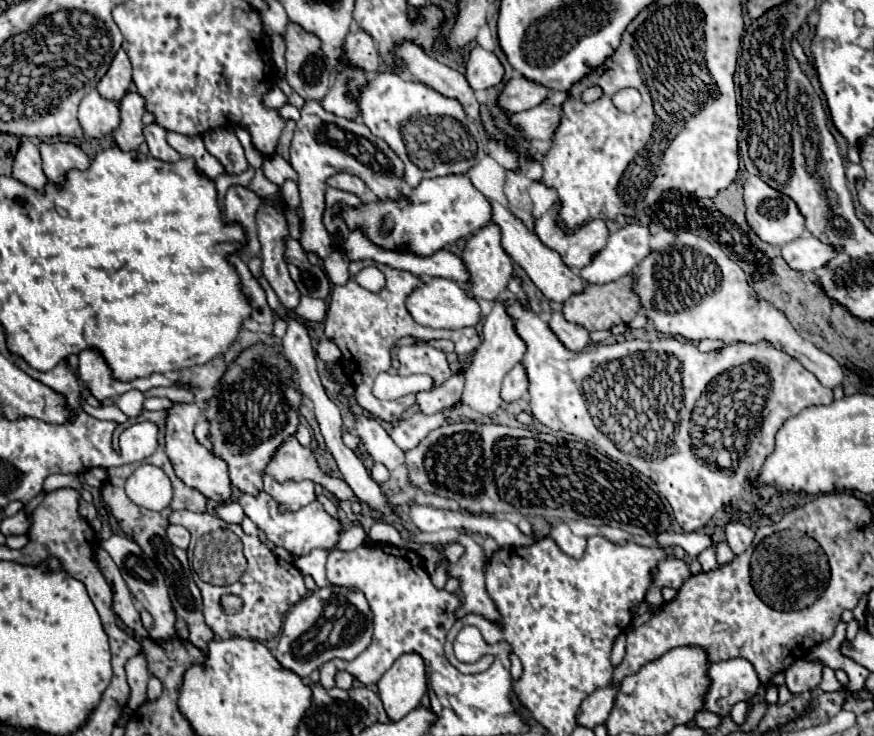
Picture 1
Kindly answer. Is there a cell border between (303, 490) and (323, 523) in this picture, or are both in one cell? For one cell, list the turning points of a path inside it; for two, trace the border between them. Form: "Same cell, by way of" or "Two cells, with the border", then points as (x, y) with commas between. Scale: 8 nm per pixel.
Two cells, with the border (263, 490), (276, 501), (280, 513), (299, 511), (302, 507), (315, 500)

